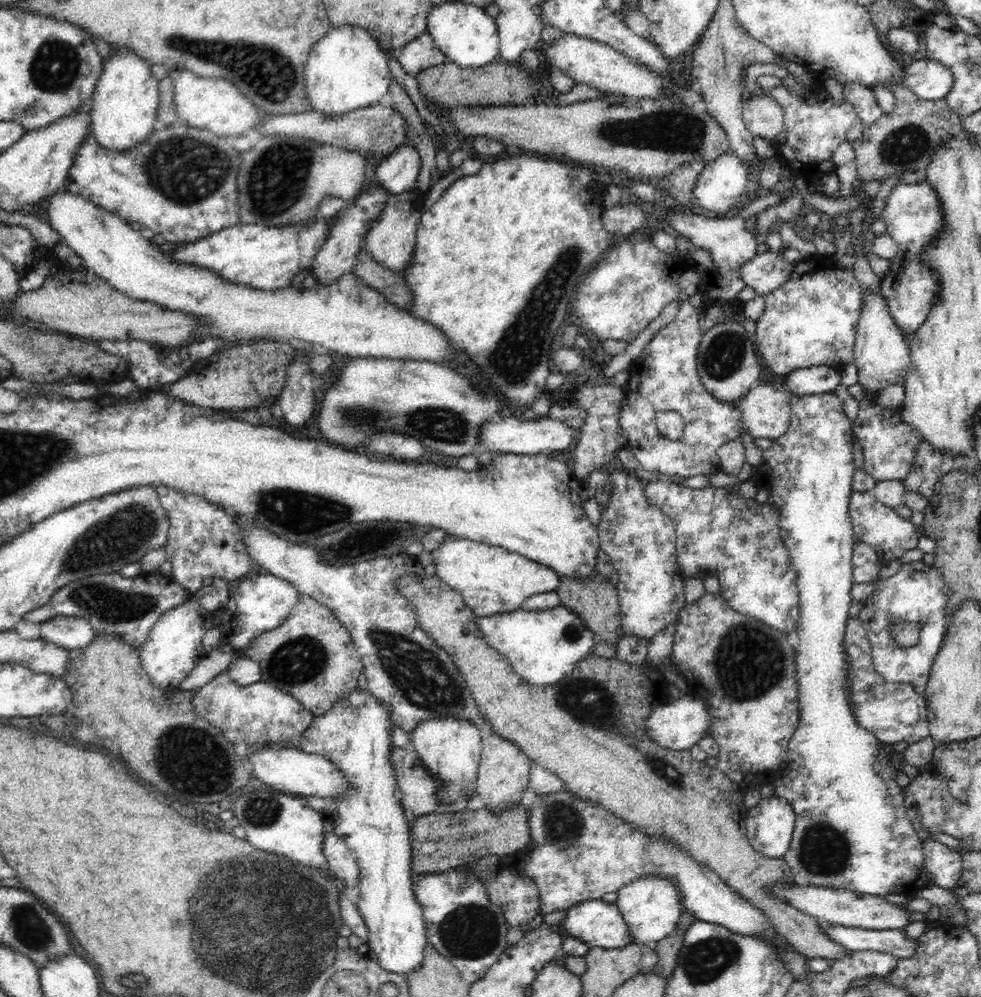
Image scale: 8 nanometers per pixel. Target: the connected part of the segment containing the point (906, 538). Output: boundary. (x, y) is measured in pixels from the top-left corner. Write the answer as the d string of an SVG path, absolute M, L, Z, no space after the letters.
M854 490L848 506L857 540L869 544L878 553L881 561L898 559L908 550L917 548L918 539L923 535L923 531L918 531L918 527L910 519L900 516L896 509L888 508L878 502L870 491L856 492Z

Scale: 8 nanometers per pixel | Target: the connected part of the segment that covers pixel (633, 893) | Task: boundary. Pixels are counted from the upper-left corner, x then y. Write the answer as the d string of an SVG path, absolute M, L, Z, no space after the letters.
M646 875L633 881L618 890L616 905L622 913L622 920L630 927L632 943L654 946L676 928L679 916L683 913L682 899L677 892L677 880L674 877Z

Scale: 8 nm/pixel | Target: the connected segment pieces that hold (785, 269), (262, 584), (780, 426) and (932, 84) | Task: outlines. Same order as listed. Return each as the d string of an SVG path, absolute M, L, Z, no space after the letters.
M782 246L777 251L766 251L757 254L750 262L742 264L739 270L744 283L752 288L757 295L768 295L770 291L781 288L789 280L791 274L800 268L798 262L782 257L787 248Z
M260 570L251 573L233 588L219 620L222 641L225 639L235 650L246 648L250 640L266 631L274 630L286 620L292 607L298 602L299 592L293 584Z
M756 384L735 405L742 411L743 426L750 436L755 438L767 438L776 440L782 436L791 420L791 395L788 391L775 384Z
M926 58L912 62L902 78L902 84L924 100L944 98L954 84L953 73L942 63Z

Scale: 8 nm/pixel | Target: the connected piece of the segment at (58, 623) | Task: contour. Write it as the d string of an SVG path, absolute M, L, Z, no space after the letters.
M56 616L40 623L40 638L68 650L86 648L97 634L86 619Z

